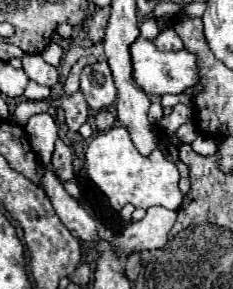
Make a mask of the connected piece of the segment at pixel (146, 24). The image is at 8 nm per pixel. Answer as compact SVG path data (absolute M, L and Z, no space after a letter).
M149 17L145 19L139 26L140 36L153 40L160 32L158 28L158 22L154 17Z

